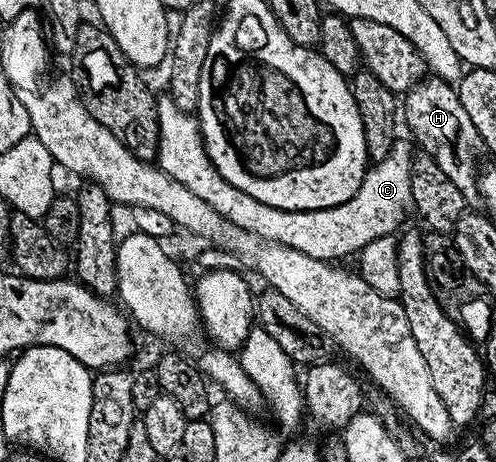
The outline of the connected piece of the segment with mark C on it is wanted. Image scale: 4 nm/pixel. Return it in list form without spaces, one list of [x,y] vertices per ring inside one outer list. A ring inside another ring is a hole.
[[[171,97],[157,98],[156,108],[160,118],[160,170],[174,181],[186,185],[190,193],[202,197],[202,201],[210,204],[222,217],[269,243],[281,243],[315,259],[340,261],[343,255],[355,256],[367,243],[378,237],[395,234],[404,213],[411,210],[410,177],[414,145],[409,138],[395,139],[388,155],[369,168],[363,177],[360,192],[350,197],[350,201],[317,211],[283,211],[254,201],[254,197],[242,193],[242,189],[230,185],[220,176],[208,160],[204,136],[200,133],[195,114],[178,109]]]

